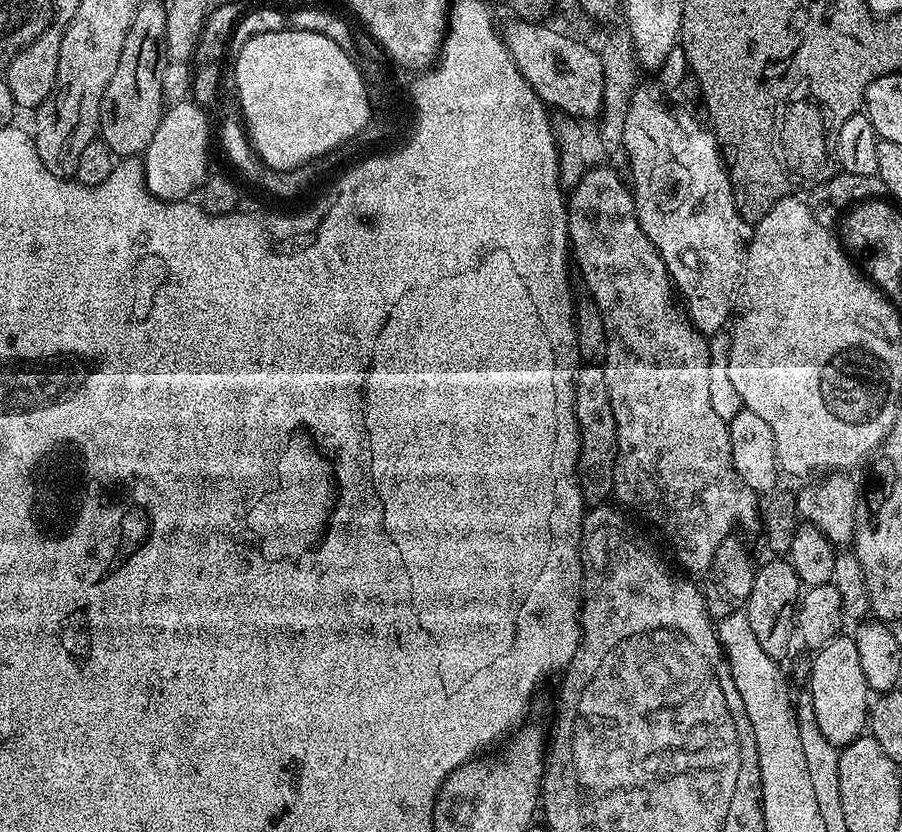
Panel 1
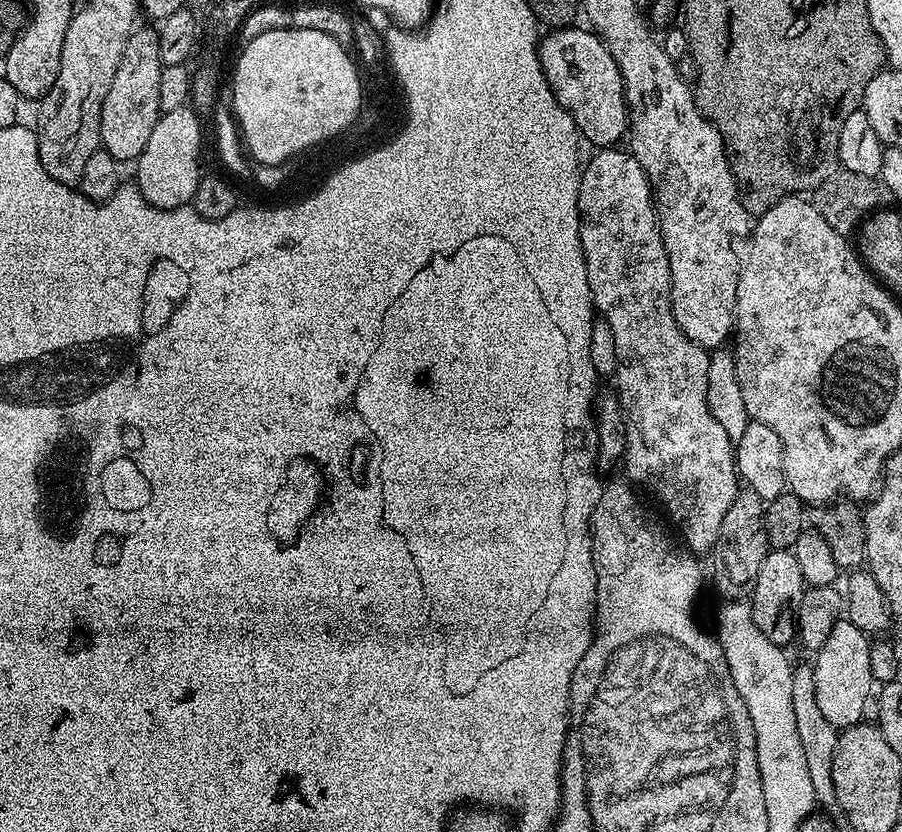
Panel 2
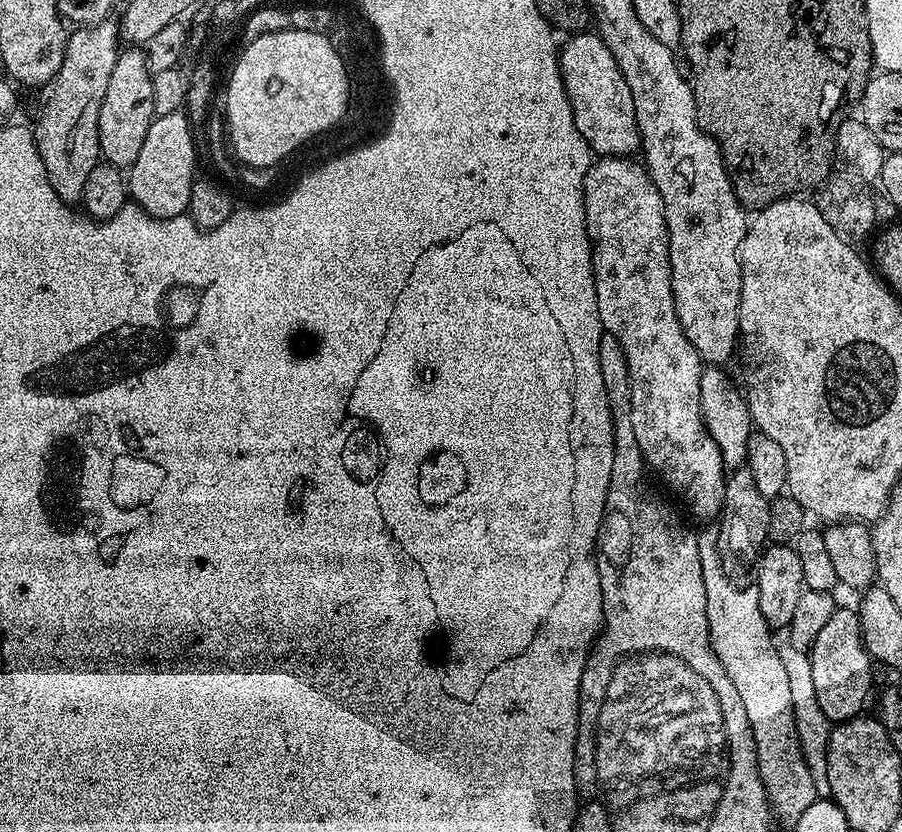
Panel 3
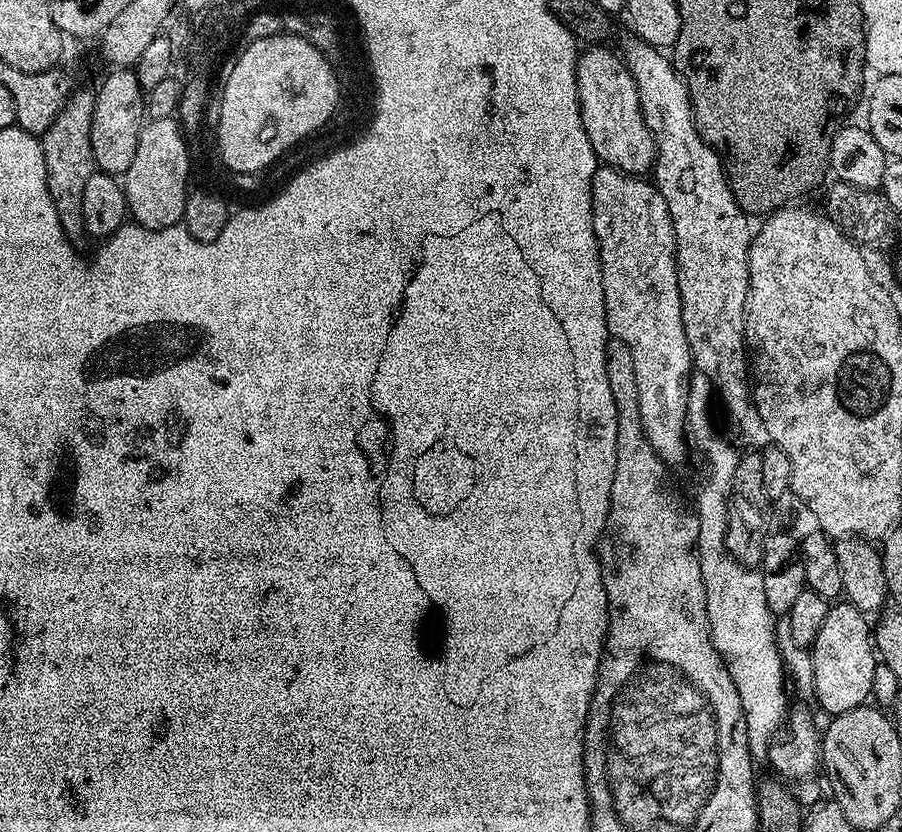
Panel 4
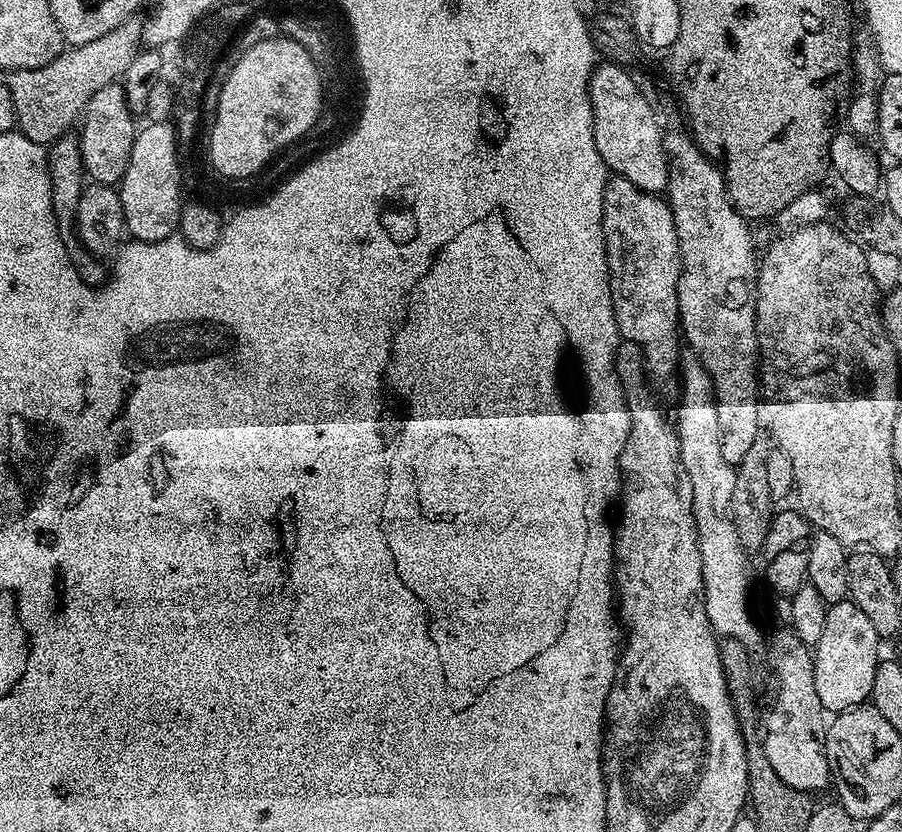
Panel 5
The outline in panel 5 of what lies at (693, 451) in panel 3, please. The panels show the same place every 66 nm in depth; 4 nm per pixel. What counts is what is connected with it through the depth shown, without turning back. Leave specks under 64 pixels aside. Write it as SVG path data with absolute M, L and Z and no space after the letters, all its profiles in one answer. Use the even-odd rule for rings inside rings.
M612 176L604 188L602 202L602 230L608 259L608 277L612 291L612 305L616 325L624 340L638 345L644 355L644 367L653 381L673 379L681 363L682 340L678 335L680 307L678 306L678 278L680 277L680 247L674 226L672 208L667 199L655 192L643 192L621 176Z

